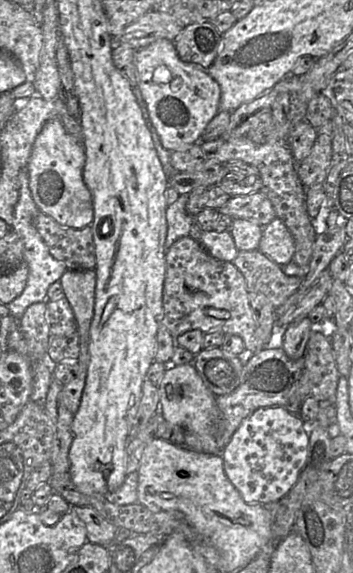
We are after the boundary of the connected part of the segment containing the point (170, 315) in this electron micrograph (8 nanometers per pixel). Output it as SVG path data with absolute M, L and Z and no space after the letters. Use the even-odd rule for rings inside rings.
M190 236L175 241L166 253L161 328L168 330L174 339L191 330L237 335L243 340L247 355L266 346L257 335L255 314L242 273L233 262L213 258Z

